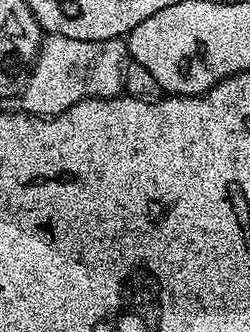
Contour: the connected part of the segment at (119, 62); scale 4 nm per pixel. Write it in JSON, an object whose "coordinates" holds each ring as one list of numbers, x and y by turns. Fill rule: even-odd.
{"coordinates":[[65,36,43,37,40,51,30,65,30,71,19,93,19,111,29,116,57,116,70,106,100,96,103,100,121,95,124,69,129,63,128,45,123,39,79,40]]}

